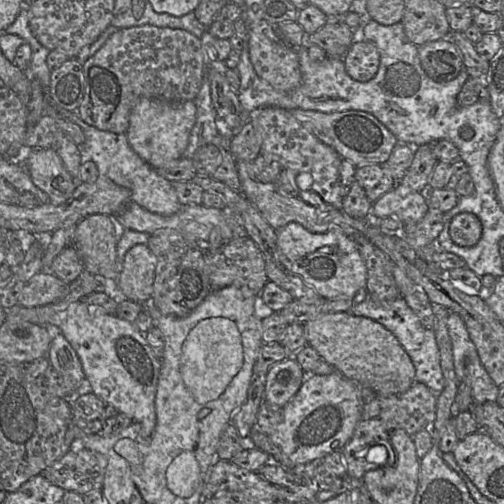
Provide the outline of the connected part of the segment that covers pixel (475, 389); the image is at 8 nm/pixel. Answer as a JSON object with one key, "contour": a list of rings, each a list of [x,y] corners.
{"contour":[[[450,313],[447,328],[452,343],[453,365],[458,386],[460,383],[469,384],[473,400],[477,404],[496,402],[499,387],[482,365],[464,321],[458,314]]]}

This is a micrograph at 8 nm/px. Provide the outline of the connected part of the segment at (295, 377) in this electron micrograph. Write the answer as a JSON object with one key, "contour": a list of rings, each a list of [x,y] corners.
{"contour":[[[289,356],[268,370],[264,401],[271,406],[284,408],[295,396],[304,380],[305,372],[294,356]]]}

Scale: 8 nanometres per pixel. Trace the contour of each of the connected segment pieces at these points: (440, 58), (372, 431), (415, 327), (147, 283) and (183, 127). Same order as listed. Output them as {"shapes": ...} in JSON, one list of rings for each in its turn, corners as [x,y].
{"shapes":[[[[449,37],[419,46],[418,55],[423,71],[435,82],[451,81],[463,69],[462,56]]],[[[379,418],[361,419],[351,439],[342,449],[349,478],[362,479],[366,472],[379,467],[377,463],[366,459],[370,448],[376,445],[392,447],[384,422]]],[[[368,297],[361,303],[355,303],[351,309],[351,313],[355,316],[375,320],[398,339],[415,367],[416,382],[426,385],[436,393],[441,393],[444,390],[445,380],[440,365],[440,351],[436,342],[435,331],[426,329],[422,325],[418,316],[403,298],[399,297],[394,301],[379,301]]],[[[145,244],[128,250],[121,265],[118,287],[126,299],[144,303],[151,299],[156,258]]],[[[144,97],[131,110],[126,136],[134,152],[151,167],[156,168],[183,156],[195,121],[196,106],[193,100],[172,102]]]]}

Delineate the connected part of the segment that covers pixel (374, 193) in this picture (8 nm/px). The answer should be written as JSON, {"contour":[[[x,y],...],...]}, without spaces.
{"contour":[[[368,164],[356,167],[355,180],[364,189],[372,203],[397,184],[396,180],[382,164]]]}

